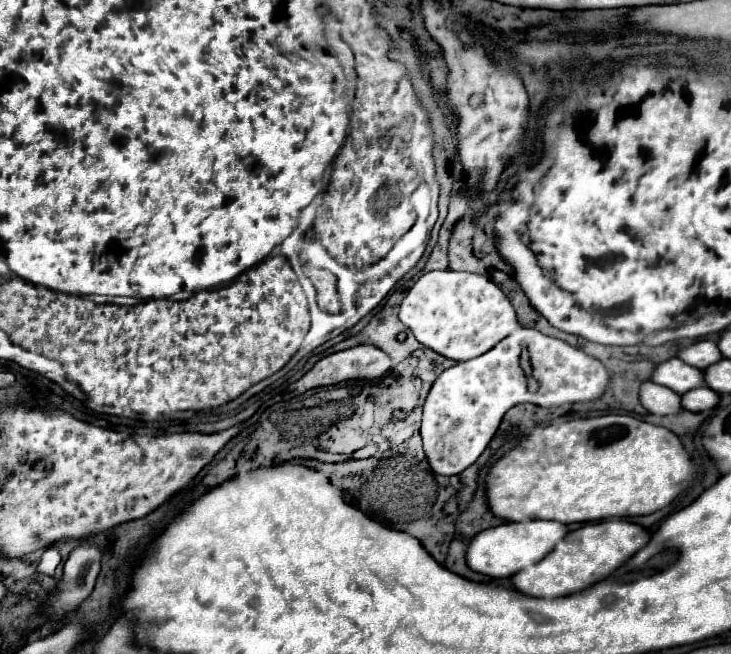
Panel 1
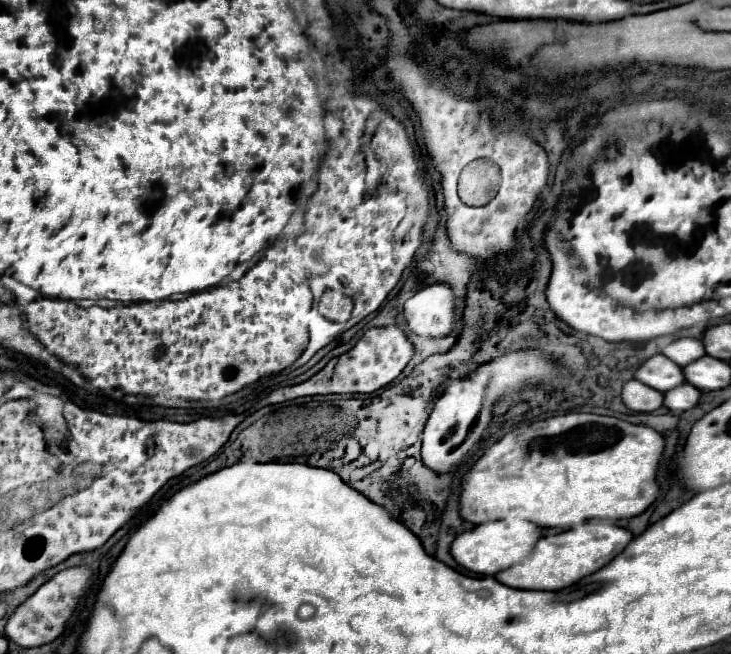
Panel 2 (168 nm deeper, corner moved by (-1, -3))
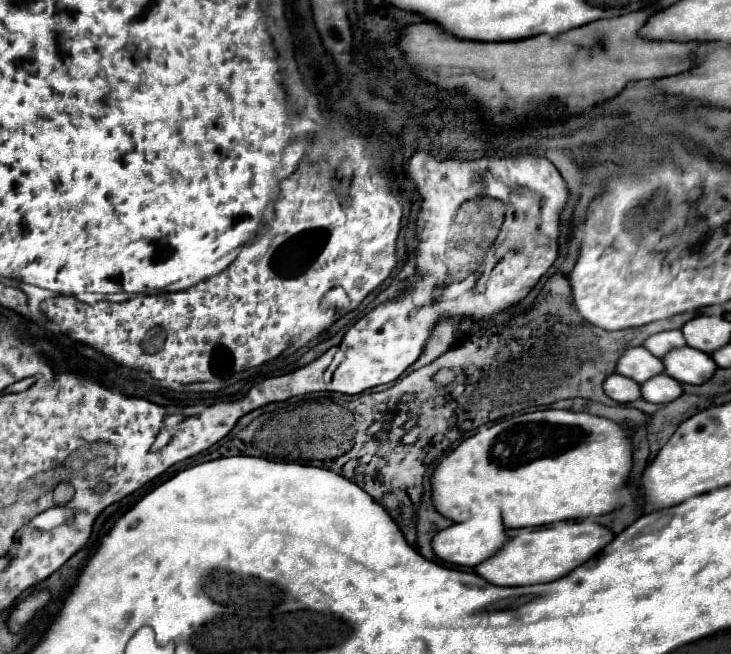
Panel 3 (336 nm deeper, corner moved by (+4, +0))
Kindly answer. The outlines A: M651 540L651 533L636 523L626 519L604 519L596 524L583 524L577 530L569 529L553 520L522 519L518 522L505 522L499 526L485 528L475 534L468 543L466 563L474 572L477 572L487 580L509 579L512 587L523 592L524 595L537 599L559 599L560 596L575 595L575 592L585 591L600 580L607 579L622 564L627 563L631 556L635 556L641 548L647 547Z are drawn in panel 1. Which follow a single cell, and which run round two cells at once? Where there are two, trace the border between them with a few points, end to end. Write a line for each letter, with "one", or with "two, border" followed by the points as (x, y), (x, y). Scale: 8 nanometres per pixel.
A: two, border (568, 531), (546, 555), (530, 566), (517, 571), (509, 579)

